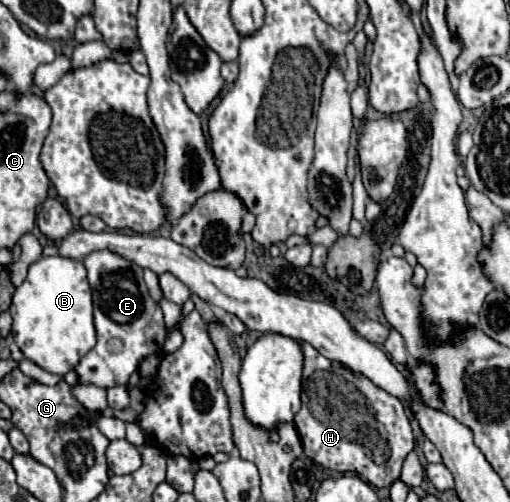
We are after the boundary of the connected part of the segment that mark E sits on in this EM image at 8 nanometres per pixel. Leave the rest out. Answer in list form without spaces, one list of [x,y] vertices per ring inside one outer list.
[[[96,250],[84,256],[88,282],[94,296],[94,324],[98,344],[80,360],[76,372],[82,384],[112,388],[126,384],[138,370],[140,362],[150,354],[160,354],[168,338],[160,306],[150,298],[142,268],[112,250]]]

